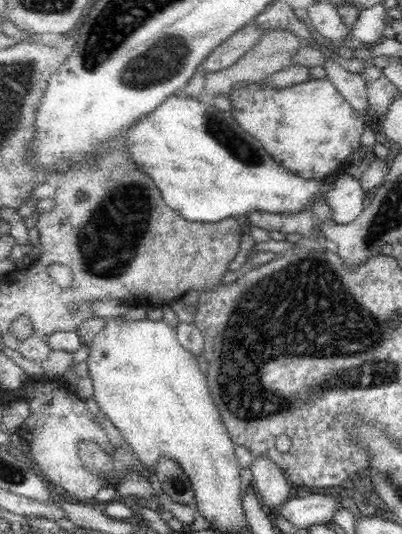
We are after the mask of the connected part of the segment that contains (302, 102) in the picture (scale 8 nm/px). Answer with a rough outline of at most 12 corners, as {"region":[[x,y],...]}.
{"region":[[325,79],[229,93],[300,177],[345,170],[366,117]]}

